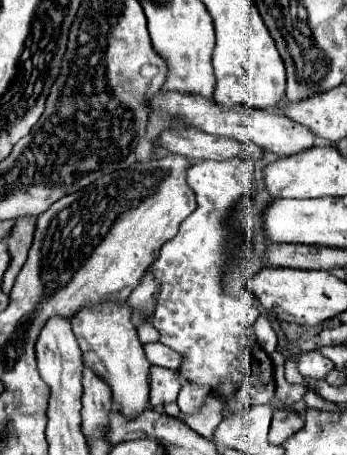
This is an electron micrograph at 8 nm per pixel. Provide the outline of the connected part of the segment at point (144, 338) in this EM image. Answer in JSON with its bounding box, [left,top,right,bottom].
[138,321,158,345]

